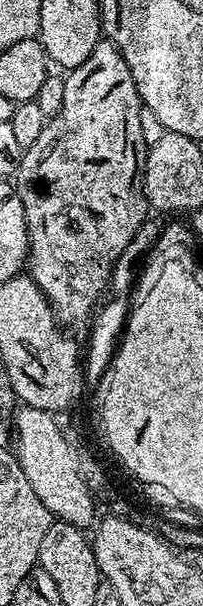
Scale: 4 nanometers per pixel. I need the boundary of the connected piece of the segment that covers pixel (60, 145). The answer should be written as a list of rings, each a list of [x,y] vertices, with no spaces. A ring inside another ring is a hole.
[[[99,39],[96,47],[92,47],[92,55],[88,55],[84,63],[80,63],[75,69],[65,74],[64,103],[60,103],[60,111],[56,111],[56,115],[47,120],[40,139],[36,139],[36,143],[32,143],[32,147],[28,147],[20,159],[20,167],[16,174],[16,192],[20,203],[24,203],[24,219],[28,227],[28,243],[30,244],[28,275],[40,287],[42,294],[50,300],[50,306],[54,308],[54,316],[57,317],[58,324],[63,327],[87,324],[92,310],[99,304],[98,293],[104,292],[105,294],[111,284],[114,264],[120,259],[125,247],[132,241],[137,229],[145,223],[148,216],[146,195],[142,191],[140,168],[148,148],[144,143],[144,135],[140,135],[140,111],[143,107],[142,100],[138,98],[136,83],[132,79],[132,71],[128,71],[128,63],[124,63],[124,55],[120,55],[117,45],[112,44],[109,39]]]

